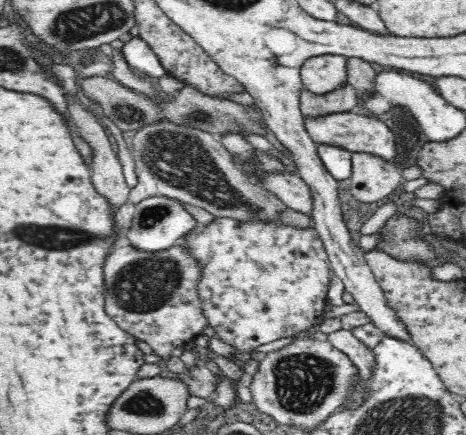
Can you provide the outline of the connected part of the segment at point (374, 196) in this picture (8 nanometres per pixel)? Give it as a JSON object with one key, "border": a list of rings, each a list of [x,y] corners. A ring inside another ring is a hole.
{"border":[[[352,152],[350,191],[361,203],[375,203],[403,182],[400,169],[382,157]]]}

